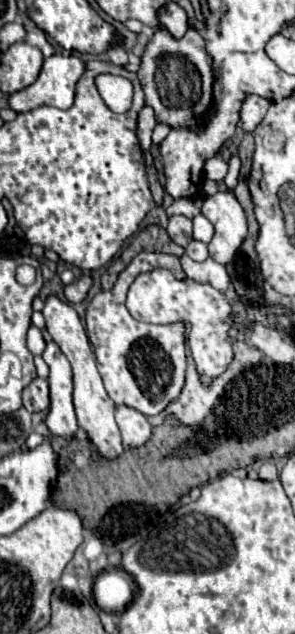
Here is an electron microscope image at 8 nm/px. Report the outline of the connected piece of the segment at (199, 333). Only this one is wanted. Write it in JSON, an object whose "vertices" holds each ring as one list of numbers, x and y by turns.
{"vertices":[[156,269,152,273,142,275,132,283,128,293,128,311,134,319,146,323,174,323,184,321,188,323,188,347,202,373,202,379,208,383,216,375,220,375,226,365,232,361,232,347,228,343,228,319,232,309,224,297,224,293,216,291,210,285,186,279,176,281,174,275,166,269]]}

